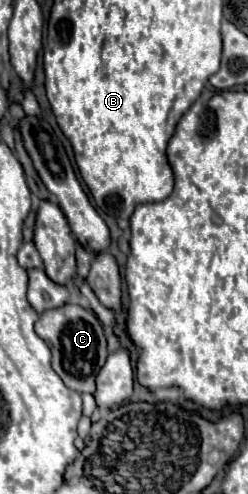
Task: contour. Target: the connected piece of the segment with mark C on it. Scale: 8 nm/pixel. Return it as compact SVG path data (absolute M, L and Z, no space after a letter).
M67 303L65 307L41 313L35 323L35 333L51 349L53 371L63 383L77 393L95 393L95 375L99 375L107 359L107 339L97 315L91 309Z

